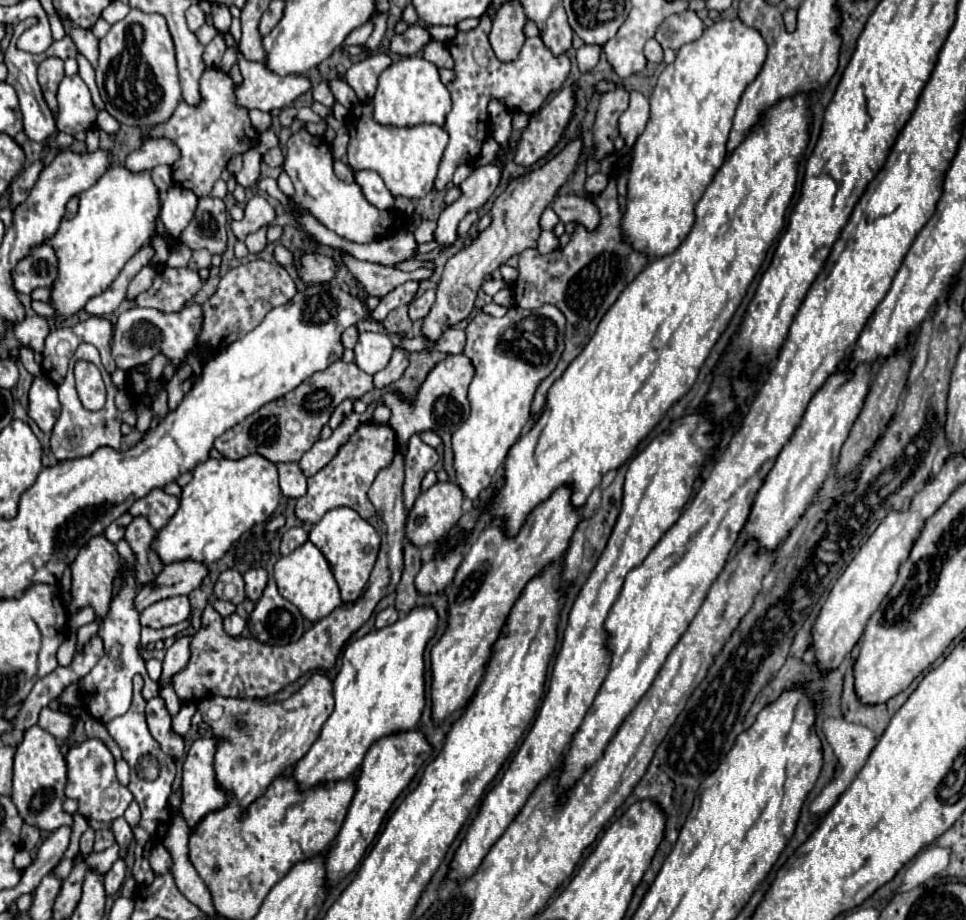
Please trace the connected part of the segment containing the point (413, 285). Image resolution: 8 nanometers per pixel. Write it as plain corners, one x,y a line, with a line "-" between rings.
409,280
409,282
401,284
401,286
397,286
393,292
389,292
387,296
381,298
379,306
371,312
371,318
377,320
377,322
383,322
385,316
389,314
389,310
393,310
393,308
397,308
401,304
409,304
413,300
417,288
419,288
419,282
415,282
415,280

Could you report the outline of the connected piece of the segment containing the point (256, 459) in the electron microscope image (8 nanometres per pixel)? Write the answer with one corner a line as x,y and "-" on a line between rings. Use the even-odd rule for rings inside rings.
253,454
241,460
209,458
193,470
193,480
183,488
177,512
157,532
151,548
163,564
181,560
217,562
243,532
273,516
279,498
277,466
269,464
263,456

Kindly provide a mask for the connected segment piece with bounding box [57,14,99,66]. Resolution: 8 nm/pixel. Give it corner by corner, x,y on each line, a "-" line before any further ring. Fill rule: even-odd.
57,14
57,16
59,16
59,20
61,20
65,32
73,38
77,50
79,50
93,66
97,66
97,42
99,42
99,40
93,36
93,32
87,30
87,28
77,26
73,20
69,20
69,18
61,16
61,14

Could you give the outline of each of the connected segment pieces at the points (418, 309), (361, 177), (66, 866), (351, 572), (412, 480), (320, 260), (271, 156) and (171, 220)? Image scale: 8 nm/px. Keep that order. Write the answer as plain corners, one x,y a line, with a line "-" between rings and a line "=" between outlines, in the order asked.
427,290
423,292
419,298
415,298
411,304
409,304
409,318
411,320
421,320
429,314
431,306
435,302
435,290
=
357,170
355,172
355,182
361,186
363,196
379,210
391,210
395,198
389,196
389,190
385,188
381,176
377,176
377,172
365,172
365,170
=
62,859
55,868
53,868
53,874
60,880
64,880
74,867
73,859
=
339,506
329,510
311,530
309,530
309,540
323,552
323,556
327,558
333,576
339,584
341,590
341,600
343,602
353,602
361,596
365,582
369,580
369,572
373,570
373,564
377,560
377,552
379,552
379,544
381,538
377,534
377,530
363,520
357,512
353,512
347,506
=
411,436
409,444
407,444
407,454
405,454
405,486
403,486
403,494
405,494
405,506
407,510
411,510
415,498
421,492
421,480
427,474
427,470
431,470
437,462
437,452
423,444
419,436
=
317,252
315,254
305,254
301,258
299,274
301,274
303,282
313,282
313,284
329,282
337,274
337,264
335,264
333,258
317,254
=
279,148
267,150
267,152
263,154
263,162
265,162
267,166
271,166
271,168
281,166
281,164
283,164
283,154
281,154
281,150
279,150
=
171,186
165,192
163,204
161,204
161,220
165,228
171,232
171,236
181,234
181,230
191,222
195,208
197,208
197,196
187,188

